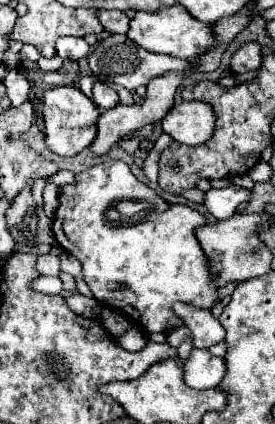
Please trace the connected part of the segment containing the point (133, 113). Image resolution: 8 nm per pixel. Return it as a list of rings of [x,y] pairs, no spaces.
[[[168,72],[168,74],[160,76],[160,78],[154,78],[154,80],[150,80],[150,84],[148,84],[148,96],[142,102],[138,102],[134,106],[118,104],[116,108],[112,108],[108,112],[102,112],[100,120],[98,120],[98,134],[96,134],[96,140],[90,144],[90,150],[96,156],[106,156],[124,136],[128,136],[132,132],[138,132],[144,124],[160,122],[164,118],[164,114],[168,114],[168,110],[174,106],[176,88],[180,86],[182,76],[184,76],[182,72]]]

